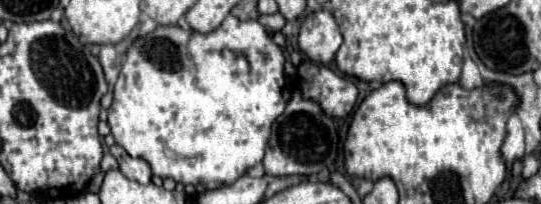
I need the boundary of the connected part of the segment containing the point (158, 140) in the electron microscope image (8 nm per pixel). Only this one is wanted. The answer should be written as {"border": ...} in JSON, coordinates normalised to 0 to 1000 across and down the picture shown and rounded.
{"border":[[[420,78],[412,118],[386,167],[338,147],[331,127],[290,127],[235,245],[201,529],[205,657],[238,765],[264,775],[283,853],[301,882],[320,873],[335,902],[375,902],[379,922],[431,902],[431,882],[486,784],[501,608],[538,480],[523,314],[523,245],[471,98],[445,108],[434,78]]]}

